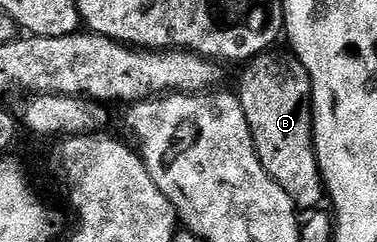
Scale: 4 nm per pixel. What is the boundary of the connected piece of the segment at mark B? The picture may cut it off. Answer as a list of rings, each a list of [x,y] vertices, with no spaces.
[[[269,51],[243,66],[238,96],[262,167],[296,202],[297,210],[312,211],[326,197],[312,142],[312,84],[306,67],[291,52]]]

